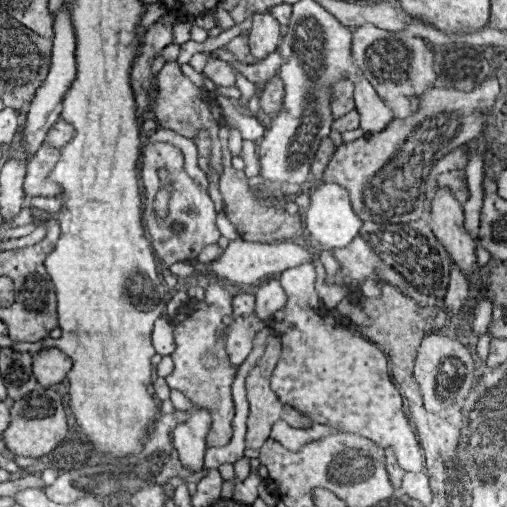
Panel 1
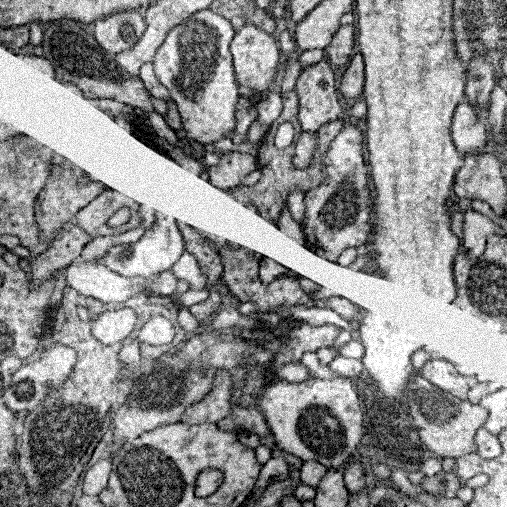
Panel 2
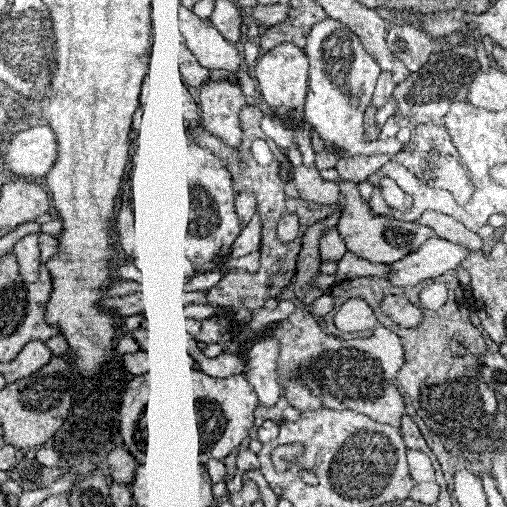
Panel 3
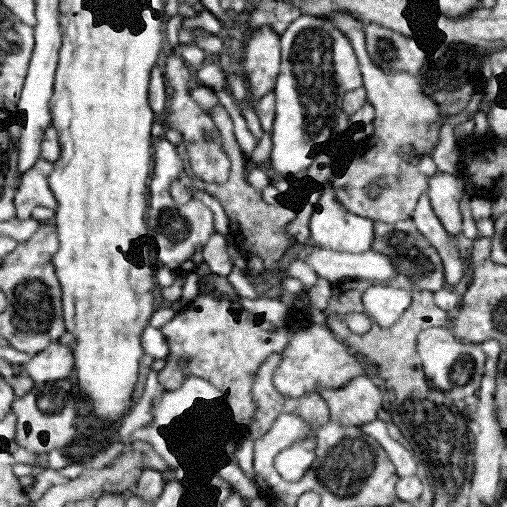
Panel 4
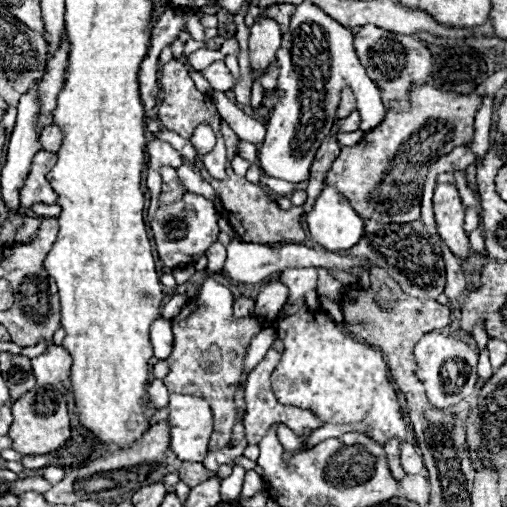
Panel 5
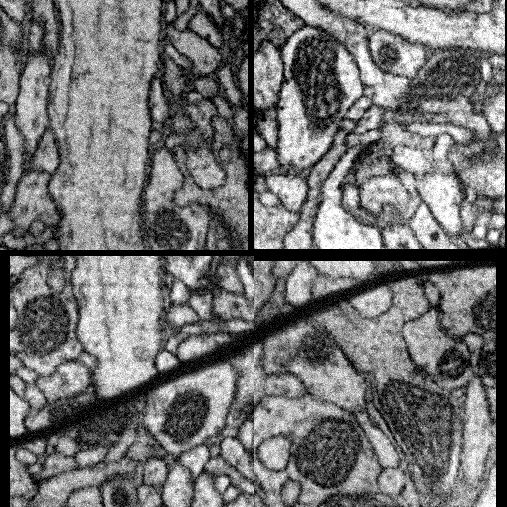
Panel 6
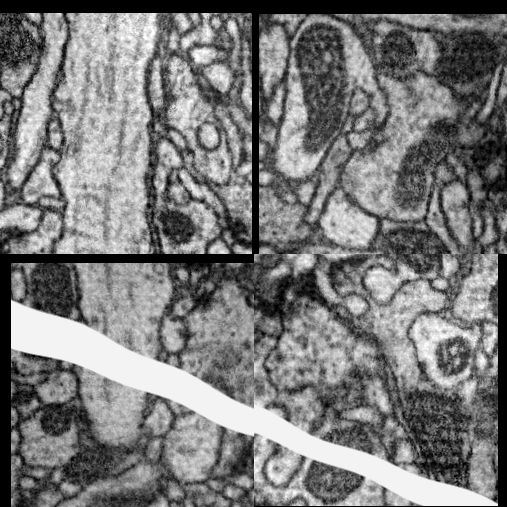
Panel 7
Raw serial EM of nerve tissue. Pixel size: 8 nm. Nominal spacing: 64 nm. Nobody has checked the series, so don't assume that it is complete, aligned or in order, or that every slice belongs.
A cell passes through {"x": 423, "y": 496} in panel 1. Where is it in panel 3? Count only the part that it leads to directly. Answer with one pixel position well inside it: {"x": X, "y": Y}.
{"x": 427, "y": 493}

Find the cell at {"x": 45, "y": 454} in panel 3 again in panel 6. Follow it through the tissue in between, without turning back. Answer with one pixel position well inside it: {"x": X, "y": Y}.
{"x": 69, "y": 446}

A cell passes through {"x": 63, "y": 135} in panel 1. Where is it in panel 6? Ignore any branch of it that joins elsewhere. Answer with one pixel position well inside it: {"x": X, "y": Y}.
{"x": 47, "y": 160}

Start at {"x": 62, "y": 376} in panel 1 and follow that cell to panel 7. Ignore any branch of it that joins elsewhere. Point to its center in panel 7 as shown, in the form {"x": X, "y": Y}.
{"x": 59, "y": 389}

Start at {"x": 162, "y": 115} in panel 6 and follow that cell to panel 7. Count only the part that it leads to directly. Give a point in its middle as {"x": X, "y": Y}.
{"x": 157, "y": 91}

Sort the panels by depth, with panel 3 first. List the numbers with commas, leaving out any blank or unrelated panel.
3, 2, 6, 4, 7, 5, 1

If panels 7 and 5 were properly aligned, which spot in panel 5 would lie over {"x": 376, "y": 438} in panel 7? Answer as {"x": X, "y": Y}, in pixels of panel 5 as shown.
{"x": 381, "y": 450}

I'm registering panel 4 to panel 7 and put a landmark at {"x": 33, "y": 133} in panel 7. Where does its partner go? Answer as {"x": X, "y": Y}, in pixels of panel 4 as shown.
{"x": 28, "y": 140}

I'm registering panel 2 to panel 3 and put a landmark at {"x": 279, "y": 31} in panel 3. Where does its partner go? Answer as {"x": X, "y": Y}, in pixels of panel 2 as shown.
{"x": 257, "y": 17}

